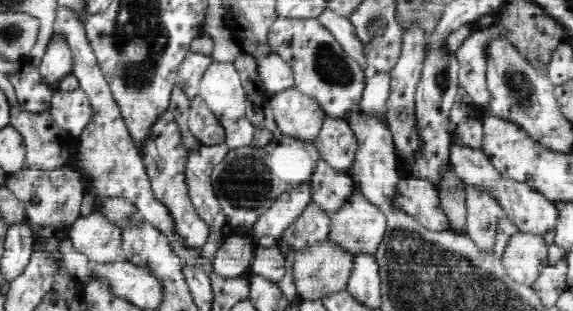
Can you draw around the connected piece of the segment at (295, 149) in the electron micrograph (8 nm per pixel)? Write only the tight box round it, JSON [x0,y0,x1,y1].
[211,90,321,233]

